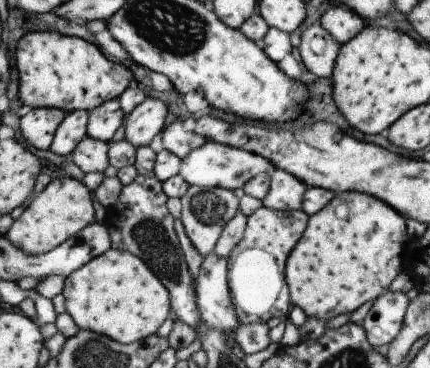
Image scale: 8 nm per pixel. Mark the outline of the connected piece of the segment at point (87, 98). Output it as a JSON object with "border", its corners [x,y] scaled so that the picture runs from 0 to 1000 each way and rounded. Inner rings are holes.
{"border":[[[114,84],[37,92],[37,190],[42,193],[40,266],[51,285],[70,293],[123,293],[144,304],[205,302],[233,288],[242,274],[270,269],[309,212],[305,196],[279,171],[251,166],[235,133],[195,106],[160,101]]]}

